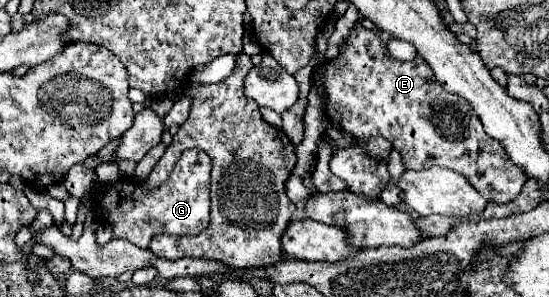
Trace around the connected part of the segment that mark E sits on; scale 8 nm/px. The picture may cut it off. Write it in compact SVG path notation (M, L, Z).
M355 25L341 53L329 61L323 81L327 117L355 139L355 143L343 149L335 145L331 161L333 175L339 175L349 191L369 199L379 198L391 177L387 164L366 153L365 141L385 137L401 153L405 169L427 169L433 165L451 169L461 173L493 203L509 203L521 193L527 181L523 171L513 165L503 145L485 133L471 103L447 93L421 57L415 61L393 59L373 31Z

